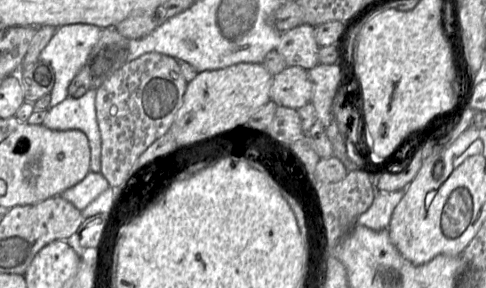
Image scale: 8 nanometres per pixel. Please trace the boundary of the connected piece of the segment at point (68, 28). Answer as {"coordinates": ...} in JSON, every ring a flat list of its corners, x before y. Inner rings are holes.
{"coordinates":[[92,24,63,25,57,28,49,43,41,51,39,60,49,62,55,72,55,83,50,92,50,107,61,103,68,97,69,84,86,64,92,49,100,38,101,31,102,28]]}

